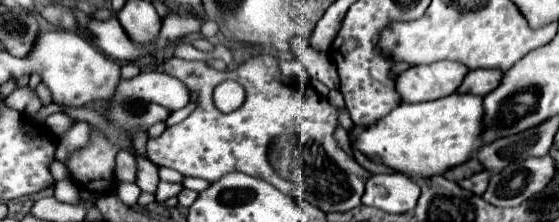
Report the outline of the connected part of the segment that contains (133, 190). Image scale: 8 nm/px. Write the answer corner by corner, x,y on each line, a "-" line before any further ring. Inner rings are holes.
127,182
127,184
117,184
117,196
119,196
127,206
133,206
133,204
137,202
139,194
141,194
141,188
139,188
137,184
131,184
131,182

